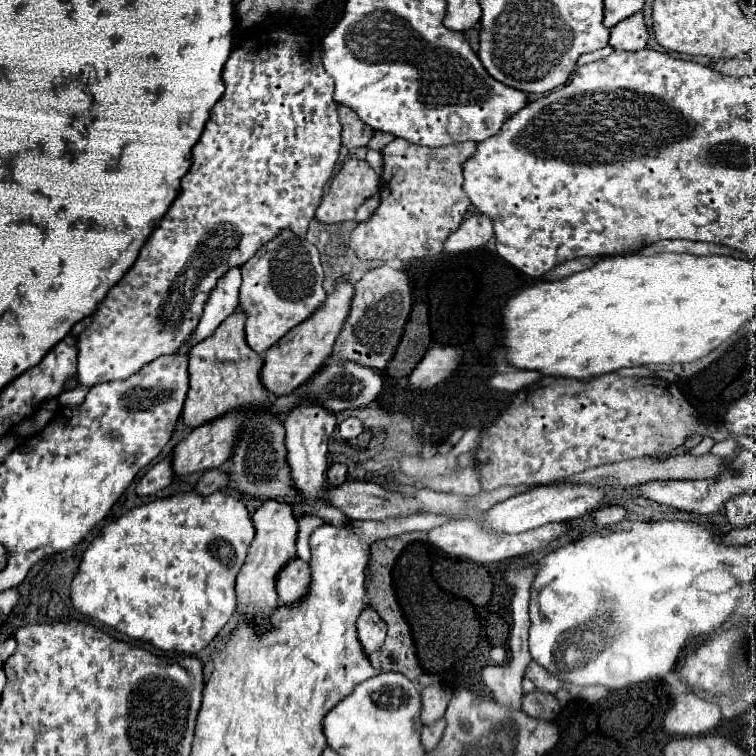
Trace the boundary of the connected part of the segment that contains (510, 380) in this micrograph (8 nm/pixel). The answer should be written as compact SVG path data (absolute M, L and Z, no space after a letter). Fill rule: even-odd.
M516 370L510 374L496 374L490 378L490 386L496 390L506 390L506 392L518 392L524 386L536 382L538 378L542 378L540 372L532 372L532 370Z

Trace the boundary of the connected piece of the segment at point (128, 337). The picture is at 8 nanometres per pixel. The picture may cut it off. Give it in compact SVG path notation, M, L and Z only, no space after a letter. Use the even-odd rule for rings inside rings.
M284 29L272 30L271 38L270 31L263 31L264 43L254 47L253 41L256 41L256 36L261 38L259 35L262 35L262 32L260 34L259 32L256 33L255 36L251 35L247 38L248 42L243 41L237 44L231 52L226 66L224 66L224 72L222 72L222 80L224 80L226 90L224 90L222 98L210 110L210 118L204 126L204 132L202 132L198 144L192 150L194 160L192 160L192 166L190 166L188 174L182 178L180 194L176 196L176 200L168 208L168 212L162 218L160 226L150 234L148 242L140 250L138 260L134 262L134 266L126 272L126 276L100 302L100 306L96 310L96 316L92 320L92 326L88 326L78 336L78 386L92 388L96 384L110 382L110 380L126 380L132 374L136 374L142 366L150 364L152 360L178 352L178 348L190 338L190 334L198 326L198 322L202 318L202 308L204 308L204 302L206 302L210 290L216 286L218 278L230 266L242 266L260 248L260 244L268 242L282 228L292 228L296 234L306 234L308 224L314 218L316 208L320 206L320 200L322 200L322 194L324 194L324 184L330 180L334 164L338 160L338 152L340 152L340 122L338 122L336 102L334 102L334 84L332 84L332 78L326 76L326 72L320 64L320 42L316 38L308 38L304 34L294 34L290 31L288 31L287 38L287 31ZM269 40L272 40L272 44L267 45L266 42Z

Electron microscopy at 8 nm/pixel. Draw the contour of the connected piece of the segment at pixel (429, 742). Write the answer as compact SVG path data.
M438 720L438 722L430 724L430 726L424 726L422 728L422 744L424 744L424 748L428 752L432 752L440 744L442 736L444 736L444 720Z

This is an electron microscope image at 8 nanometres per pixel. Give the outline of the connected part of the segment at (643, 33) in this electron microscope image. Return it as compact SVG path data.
M642 14L630 16L628 20L616 24L616 28L612 28L610 34L610 46L614 50L626 50L626 52L648 48L648 28L644 24Z

